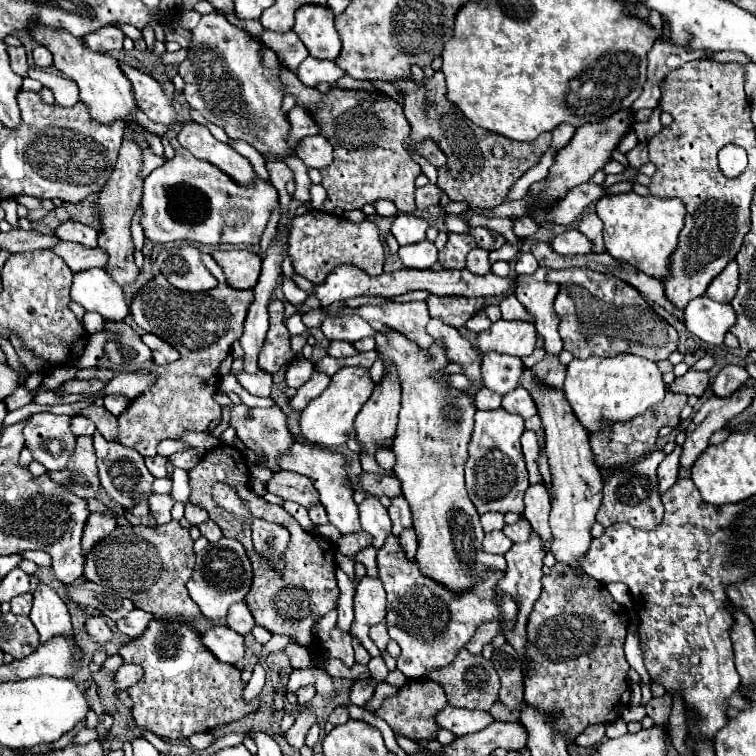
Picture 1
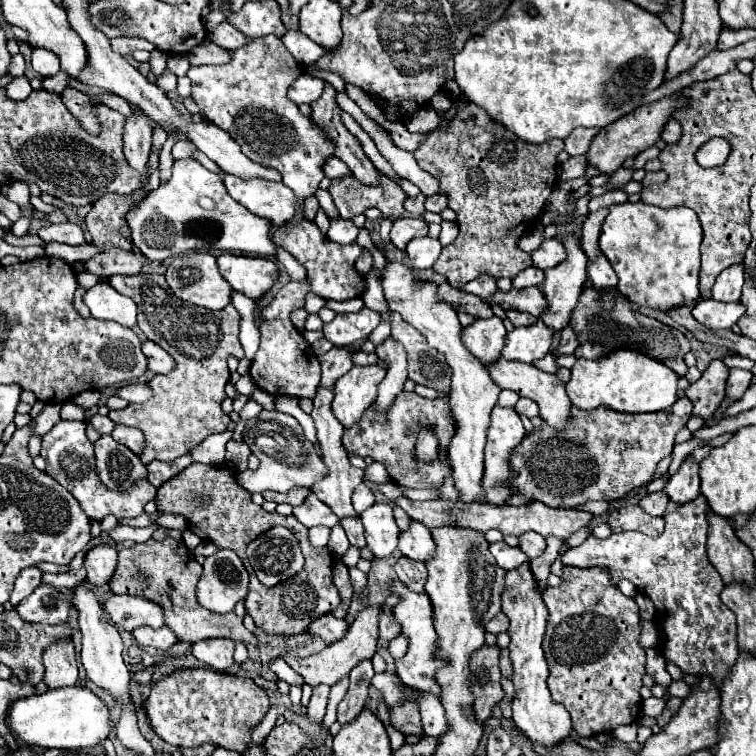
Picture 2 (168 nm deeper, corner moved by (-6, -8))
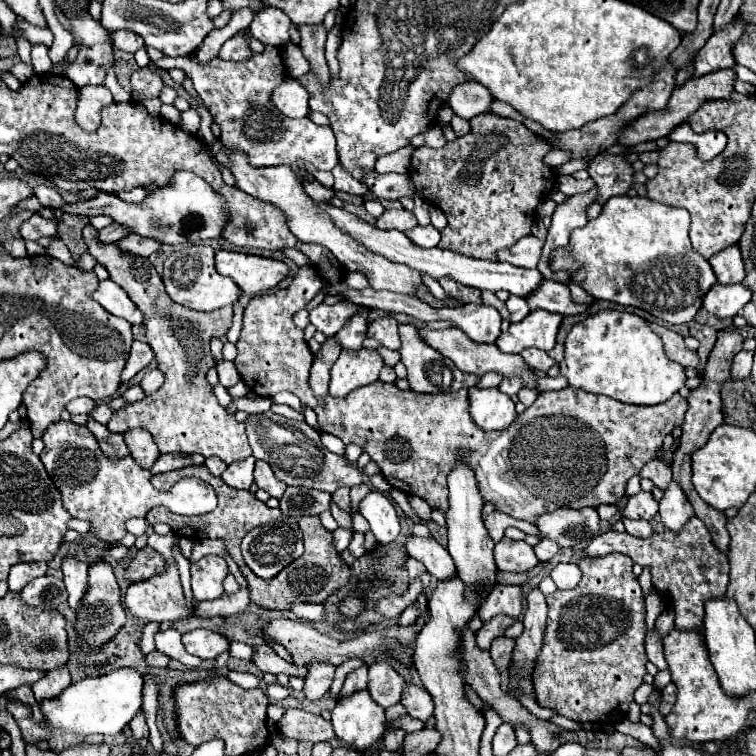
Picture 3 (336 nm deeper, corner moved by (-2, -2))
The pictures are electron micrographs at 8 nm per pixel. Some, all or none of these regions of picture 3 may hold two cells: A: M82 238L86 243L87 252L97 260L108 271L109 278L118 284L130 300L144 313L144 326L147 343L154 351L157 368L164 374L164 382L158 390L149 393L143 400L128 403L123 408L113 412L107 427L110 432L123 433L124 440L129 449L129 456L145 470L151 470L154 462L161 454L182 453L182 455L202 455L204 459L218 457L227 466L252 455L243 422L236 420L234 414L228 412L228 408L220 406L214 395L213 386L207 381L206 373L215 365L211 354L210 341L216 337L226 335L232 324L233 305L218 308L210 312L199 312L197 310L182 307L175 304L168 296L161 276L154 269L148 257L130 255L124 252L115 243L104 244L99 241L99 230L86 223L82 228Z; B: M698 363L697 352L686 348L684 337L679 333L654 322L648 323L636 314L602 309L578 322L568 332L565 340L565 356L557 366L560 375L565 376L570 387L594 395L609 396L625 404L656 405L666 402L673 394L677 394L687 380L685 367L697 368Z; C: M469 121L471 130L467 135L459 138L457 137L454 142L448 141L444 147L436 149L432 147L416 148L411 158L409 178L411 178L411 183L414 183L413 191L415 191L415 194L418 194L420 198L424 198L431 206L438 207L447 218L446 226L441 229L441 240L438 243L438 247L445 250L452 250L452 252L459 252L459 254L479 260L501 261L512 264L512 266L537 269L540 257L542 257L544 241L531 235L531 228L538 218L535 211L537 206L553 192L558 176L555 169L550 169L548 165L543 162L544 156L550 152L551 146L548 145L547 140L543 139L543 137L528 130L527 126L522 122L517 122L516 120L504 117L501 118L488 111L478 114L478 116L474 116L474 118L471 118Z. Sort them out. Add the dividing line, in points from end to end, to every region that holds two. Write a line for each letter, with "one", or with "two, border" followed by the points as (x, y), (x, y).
A: two, border (123, 433), (135, 427), (144, 428), (161, 453)
B: two, border (649, 323), (661, 340), (665, 353), (673, 361), (685, 366)
C: two, border (530, 235), (525, 235), (508, 247), (502, 248), (496, 254), (497, 260)

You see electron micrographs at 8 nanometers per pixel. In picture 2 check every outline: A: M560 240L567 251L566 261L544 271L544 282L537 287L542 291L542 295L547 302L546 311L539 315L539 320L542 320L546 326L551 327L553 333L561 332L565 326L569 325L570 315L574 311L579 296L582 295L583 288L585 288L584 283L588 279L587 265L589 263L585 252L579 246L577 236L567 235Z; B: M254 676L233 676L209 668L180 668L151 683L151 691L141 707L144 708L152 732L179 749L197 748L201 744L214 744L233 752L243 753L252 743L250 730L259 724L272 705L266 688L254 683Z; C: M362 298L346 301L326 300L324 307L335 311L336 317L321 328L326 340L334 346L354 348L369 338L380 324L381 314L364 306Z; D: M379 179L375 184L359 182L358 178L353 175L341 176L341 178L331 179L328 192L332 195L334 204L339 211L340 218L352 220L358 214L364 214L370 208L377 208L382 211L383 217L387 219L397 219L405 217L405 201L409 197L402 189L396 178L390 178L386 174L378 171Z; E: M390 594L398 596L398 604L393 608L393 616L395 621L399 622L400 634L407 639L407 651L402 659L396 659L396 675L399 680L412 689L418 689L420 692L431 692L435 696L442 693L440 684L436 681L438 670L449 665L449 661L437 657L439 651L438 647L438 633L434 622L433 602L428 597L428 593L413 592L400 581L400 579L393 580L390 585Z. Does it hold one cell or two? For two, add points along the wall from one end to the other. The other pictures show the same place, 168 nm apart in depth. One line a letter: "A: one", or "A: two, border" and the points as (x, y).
A: one
B: one
C: two, border (365, 307), (355, 312), (336, 314)
D: one
E: one

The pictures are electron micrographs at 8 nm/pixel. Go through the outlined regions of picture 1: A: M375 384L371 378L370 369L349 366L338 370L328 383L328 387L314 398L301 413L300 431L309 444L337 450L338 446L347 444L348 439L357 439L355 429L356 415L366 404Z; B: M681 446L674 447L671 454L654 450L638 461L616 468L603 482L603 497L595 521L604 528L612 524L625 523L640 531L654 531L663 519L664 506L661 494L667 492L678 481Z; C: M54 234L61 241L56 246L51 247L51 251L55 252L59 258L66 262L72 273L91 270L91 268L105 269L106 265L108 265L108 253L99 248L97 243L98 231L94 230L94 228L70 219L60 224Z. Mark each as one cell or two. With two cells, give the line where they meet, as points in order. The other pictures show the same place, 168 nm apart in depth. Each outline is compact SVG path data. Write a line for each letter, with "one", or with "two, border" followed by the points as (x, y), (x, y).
A: one
B: two, border (665, 455), (655, 469), (656, 488), (660, 495)
C: two, border (61, 241), (74, 241), (87, 247), (97, 246)

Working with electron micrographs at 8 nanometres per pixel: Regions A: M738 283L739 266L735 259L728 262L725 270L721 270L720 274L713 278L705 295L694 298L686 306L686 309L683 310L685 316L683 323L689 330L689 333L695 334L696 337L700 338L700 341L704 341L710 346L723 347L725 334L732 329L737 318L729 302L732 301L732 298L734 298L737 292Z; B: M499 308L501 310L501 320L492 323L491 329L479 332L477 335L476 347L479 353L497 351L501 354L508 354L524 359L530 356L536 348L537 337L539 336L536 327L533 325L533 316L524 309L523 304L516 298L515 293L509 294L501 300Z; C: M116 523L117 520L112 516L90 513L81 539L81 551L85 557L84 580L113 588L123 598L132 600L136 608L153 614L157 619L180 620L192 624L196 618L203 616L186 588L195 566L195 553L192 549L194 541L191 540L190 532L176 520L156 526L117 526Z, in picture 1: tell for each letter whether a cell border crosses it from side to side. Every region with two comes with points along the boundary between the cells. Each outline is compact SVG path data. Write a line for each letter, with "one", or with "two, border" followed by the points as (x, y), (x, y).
A: two, border (705, 295), (717, 301), (728, 303)
B: two, border (501, 319), (517, 319), (532, 321)
C: two, border (117, 526), (107, 538), (104, 538), (84, 556)

